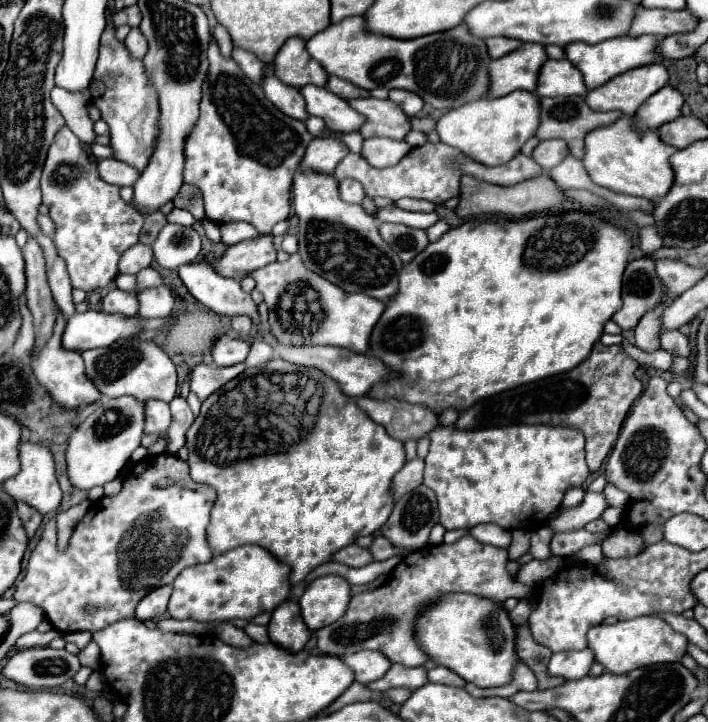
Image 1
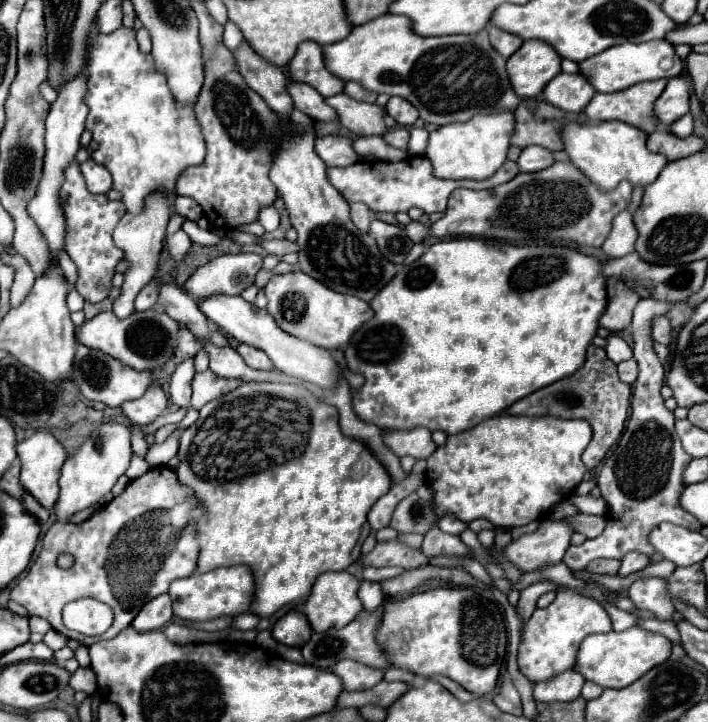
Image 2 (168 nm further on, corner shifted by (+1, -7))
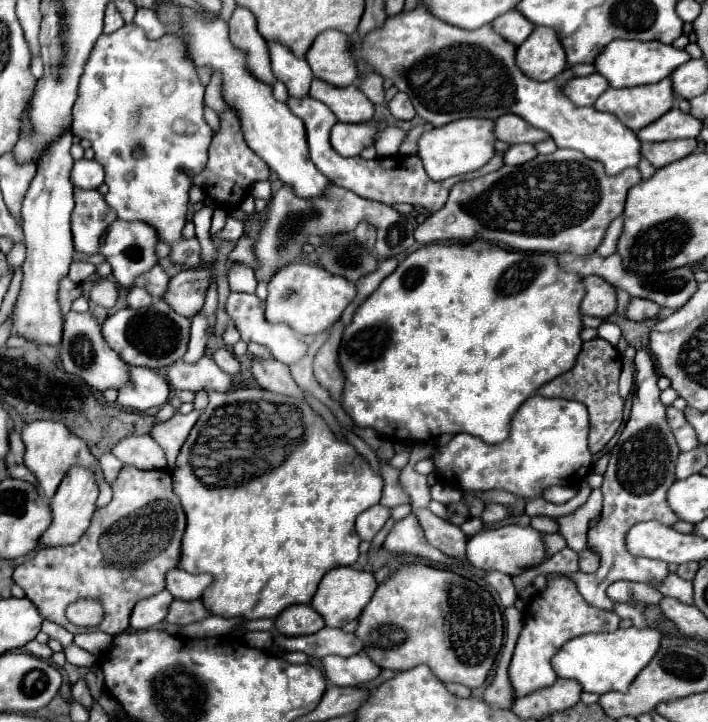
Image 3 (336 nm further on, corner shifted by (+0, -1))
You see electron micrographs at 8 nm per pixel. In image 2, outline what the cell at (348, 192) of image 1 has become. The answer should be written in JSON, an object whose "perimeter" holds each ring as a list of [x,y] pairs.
{"perimeter":[[[351,204],[351,220],[357,224],[361,232],[369,232],[369,222],[371,222],[371,212],[365,204]]]}

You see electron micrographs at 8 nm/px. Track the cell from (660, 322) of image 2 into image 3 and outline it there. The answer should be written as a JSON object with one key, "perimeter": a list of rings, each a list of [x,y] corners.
{"perimeter":[[[632,298],[626,316],[630,320],[642,322],[642,320],[658,320],[658,312],[660,312],[658,304],[648,302],[648,300],[640,300],[640,298]]]}

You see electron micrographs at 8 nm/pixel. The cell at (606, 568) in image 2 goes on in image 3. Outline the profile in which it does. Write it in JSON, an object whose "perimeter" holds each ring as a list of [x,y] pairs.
{"perimeter":[[[592,550],[580,552],[580,570],[582,572],[596,572],[600,566],[600,558]]]}

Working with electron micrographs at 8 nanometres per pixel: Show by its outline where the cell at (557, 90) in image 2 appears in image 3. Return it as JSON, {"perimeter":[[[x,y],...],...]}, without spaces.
{"perimeter":[[[590,74],[582,78],[570,78],[562,92],[574,106],[594,106],[596,98],[608,88],[608,82],[600,74]]]}

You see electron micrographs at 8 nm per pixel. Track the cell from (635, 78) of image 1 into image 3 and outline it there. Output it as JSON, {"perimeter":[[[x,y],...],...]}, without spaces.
{"perimeter":[[[664,78],[656,84],[644,84],[634,88],[608,88],[600,94],[600,98],[594,104],[596,110],[618,116],[620,122],[634,132],[656,122],[672,106],[674,94],[670,78]]]}

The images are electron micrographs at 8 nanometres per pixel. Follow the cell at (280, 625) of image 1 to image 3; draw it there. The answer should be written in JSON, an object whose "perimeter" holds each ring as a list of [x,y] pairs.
{"perimeter":[[[288,606],[284,612],[278,614],[274,620],[274,628],[278,634],[284,636],[304,636],[304,634],[314,634],[324,626],[324,620],[312,606]]]}

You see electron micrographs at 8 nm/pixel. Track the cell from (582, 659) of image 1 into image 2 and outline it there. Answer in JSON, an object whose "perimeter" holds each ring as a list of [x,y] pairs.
{"perimeter":[[[567,670],[551,680],[539,682],[533,688],[535,702],[571,702],[581,696],[583,688],[583,676],[575,670]]]}

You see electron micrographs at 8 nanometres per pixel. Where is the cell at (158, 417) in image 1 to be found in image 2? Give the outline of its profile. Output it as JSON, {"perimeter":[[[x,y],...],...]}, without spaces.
{"perimeter":[[[151,384],[151,388],[147,388],[147,392],[141,398],[121,404],[123,414],[135,426],[151,424],[161,412],[165,412],[165,408],[167,408],[167,396],[161,390],[161,386],[157,386],[157,384]]]}

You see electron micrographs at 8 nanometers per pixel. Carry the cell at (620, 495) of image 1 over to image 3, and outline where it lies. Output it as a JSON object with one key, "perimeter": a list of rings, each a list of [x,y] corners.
{"perimeter":[[[552,486],[552,490],[546,490],[546,492],[544,492],[544,500],[554,502],[554,504],[564,504],[564,502],[568,502],[570,498],[574,498],[576,492],[578,492],[578,490],[572,488],[572,486]]]}

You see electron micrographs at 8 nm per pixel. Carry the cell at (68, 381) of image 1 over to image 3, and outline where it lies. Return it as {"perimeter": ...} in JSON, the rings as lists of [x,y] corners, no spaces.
{"perimeter":[[[72,132],[60,134],[38,162],[38,172],[22,202],[22,230],[26,236],[26,260],[22,264],[24,280],[16,304],[10,312],[12,336],[22,336],[38,346],[60,346],[64,332],[64,318],[58,304],[60,280],[68,276],[68,266],[74,256],[74,242],[70,232],[70,214],[74,210],[72,198],[72,164],[70,156]]]}

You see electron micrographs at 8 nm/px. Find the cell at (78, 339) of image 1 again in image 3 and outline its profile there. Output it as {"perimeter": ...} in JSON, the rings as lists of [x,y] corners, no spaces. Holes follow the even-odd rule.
{"perimeter":[[[156,300],[146,308],[122,308],[110,314],[102,322],[102,336],[112,350],[120,354],[120,358],[130,366],[146,366],[146,368],[162,368],[170,366],[174,360],[180,360],[188,346],[190,336],[190,320],[186,316],[176,314],[164,300]],[[136,322],[140,328],[136,328]]]}

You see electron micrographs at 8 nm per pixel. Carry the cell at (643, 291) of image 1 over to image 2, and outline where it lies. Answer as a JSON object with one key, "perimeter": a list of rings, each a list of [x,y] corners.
{"perimeter":[[[607,278],[607,308],[599,324],[611,332],[627,328],[637,302],[639,296],[635,296],[619,278]]]}

